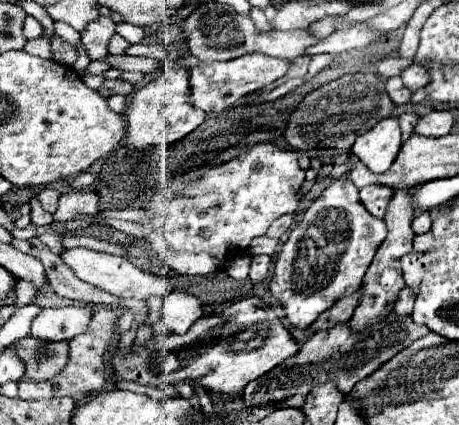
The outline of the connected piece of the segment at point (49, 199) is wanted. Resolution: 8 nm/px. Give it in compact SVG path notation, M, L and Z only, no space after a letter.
M44 188L44 190L38 194L42 208L44 208L46 212L50 212L50 214L54 214L56 208L58 208L58 196L60 196L60 194L58 194L54 188Z

